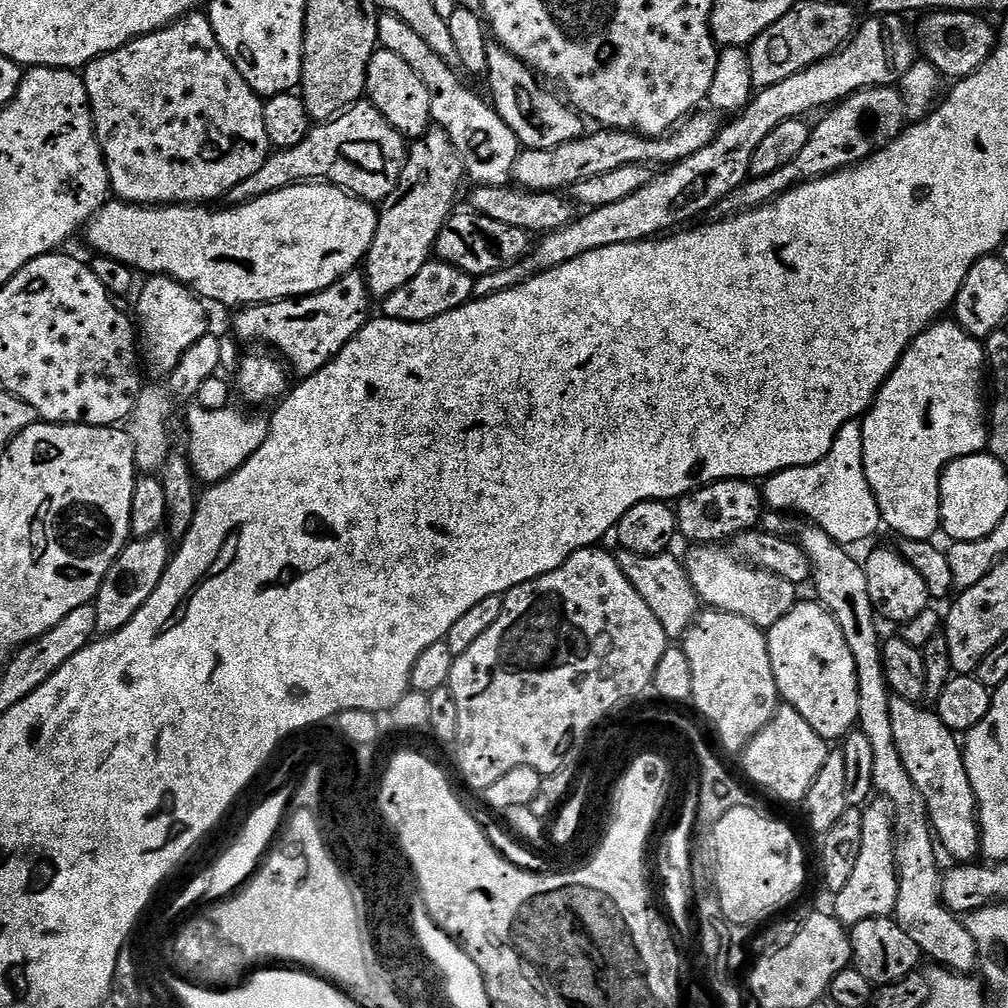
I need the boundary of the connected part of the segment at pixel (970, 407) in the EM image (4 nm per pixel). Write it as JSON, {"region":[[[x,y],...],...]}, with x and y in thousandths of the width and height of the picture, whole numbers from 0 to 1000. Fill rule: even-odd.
{"region":[[[927,319],[912,333],[905,337],[905,342],[897,348],[895,355],[891,359],[889,366],[881,372],[879,380],[873,384],[873,389],[865,398],[864,405],[861,406],[855,417],[855,438],[857,439],[857,465],[859,474],[865,483],[873,514],[878,525],[886,524],[890,528],[890,533],[898,536],[919,536],[924,537],[928,528],[934,527],[933,523],[933,472],[937,465],[952,452],[966,452],[975,449],[980,444],[980,431],[982,428],[982,417],[978,412],[978,397],[976,401],[976,373],[972,368],[978,365],[978,345],[969,334],[947,319],[933,321]]]}

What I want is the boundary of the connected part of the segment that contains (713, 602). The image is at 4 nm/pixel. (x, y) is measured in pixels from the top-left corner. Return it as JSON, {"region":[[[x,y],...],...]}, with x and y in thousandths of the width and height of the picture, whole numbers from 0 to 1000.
{"region":[[[690,542],[686,546],[688,548],[681,552],[683,572],[695,596],[703,604],[732,609],[740,613],[740,617],[748,617],[748,621],[761,625],[768,621],[768,617],[780,613],[780,609],[784,609],[784,605],[792,598],[791,580],[760,565],[739,560],[721,543]]]}

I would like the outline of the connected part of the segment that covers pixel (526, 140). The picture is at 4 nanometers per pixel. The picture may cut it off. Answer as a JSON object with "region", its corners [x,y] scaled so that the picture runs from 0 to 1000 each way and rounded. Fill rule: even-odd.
{"region":[[[485,42],[482,46],[482,69],[486,102],[498,117],[498,121],[502,121],[506,129],[510,129],[514,141],[521,148],[546,149],[580,134],[580,120],[576,112],[561,102],[555,94],[552,96],[550,92],[543,91],[535,83],[537,80],[533,72],[518,63],[513,56],[506,54],[506,50],[494,43]]]}

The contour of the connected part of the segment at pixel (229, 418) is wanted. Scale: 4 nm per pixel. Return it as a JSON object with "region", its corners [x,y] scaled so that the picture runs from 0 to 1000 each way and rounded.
{"region":[[[190,403],[187,409],[187,444],[185,451],[195,477],[209,482],[230,472],[260,442],[266,434],[267,414],[241,413],[227,403],[220,407],[204,407]]]}

